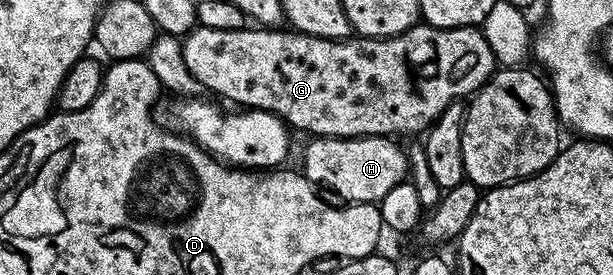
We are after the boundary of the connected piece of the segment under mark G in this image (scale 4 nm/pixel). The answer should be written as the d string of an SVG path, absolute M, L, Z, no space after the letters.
M197 26L183 37L184 57L190 74L199 82L201 89L213 92L211 95L225 96L229 105L239 106L244 110L259 110L261 112L273 112L280 117L285 124L293 129L301 128L309 132L309 137L318 136L387 136L389 138L401 138L400 136L412 136L415 132L427 133L442 113L457 102L471 97L483 84L488 83L493 72L497 71L498 63L495 54L491 52L490 44L484 37L479 27L471 28L434 28L431 26L417 26L406 30L397 36L378 38L377 36L353 35L347 40L327 40L326 38L314 38L295 30L273 30L271 27L245 26L238 30L210 30L203 26Z

